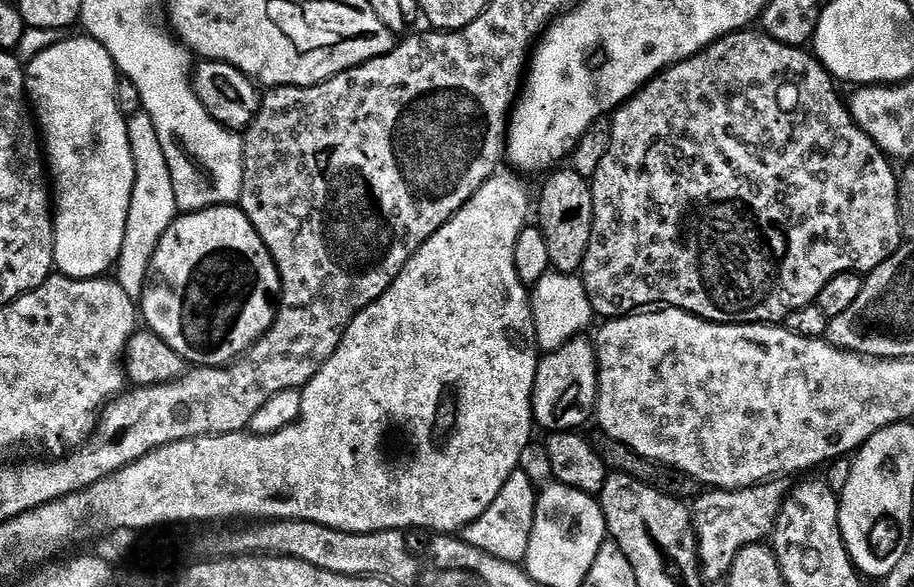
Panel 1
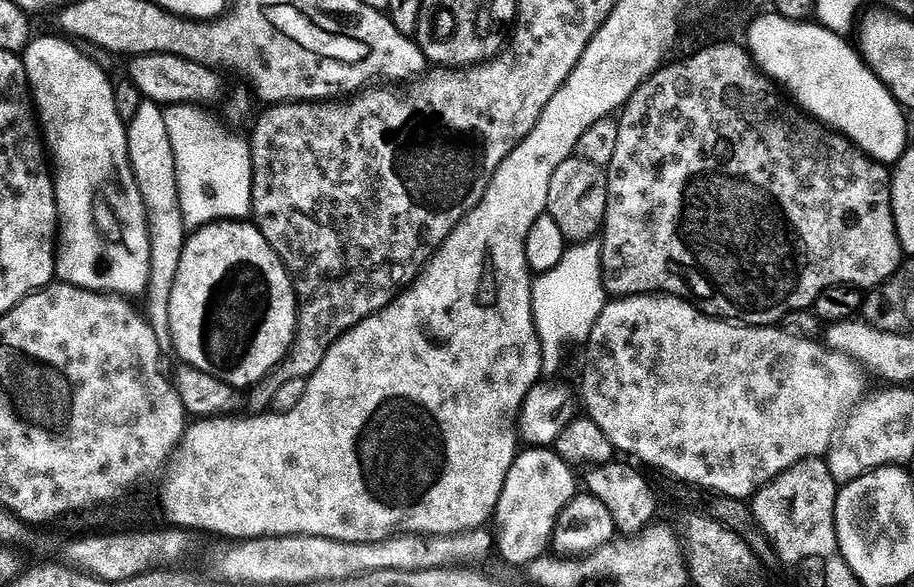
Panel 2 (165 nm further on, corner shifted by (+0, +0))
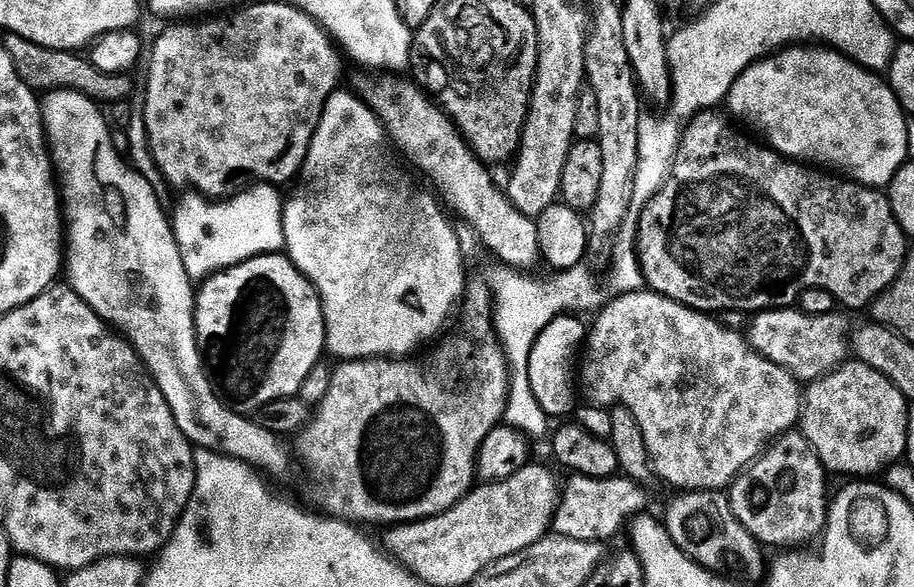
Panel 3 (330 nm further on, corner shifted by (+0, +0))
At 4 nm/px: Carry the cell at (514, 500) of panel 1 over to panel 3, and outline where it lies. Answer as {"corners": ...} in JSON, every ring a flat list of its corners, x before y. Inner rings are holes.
{"corners":[[585,479,580,482,584,484,578,485,577,488,563,489,550,523,555,535,574,540,601,542,600,540,610,539,623,526,624,520,626,524,632,517,643,513,645,511,643,490,632,480,620,479]]}

